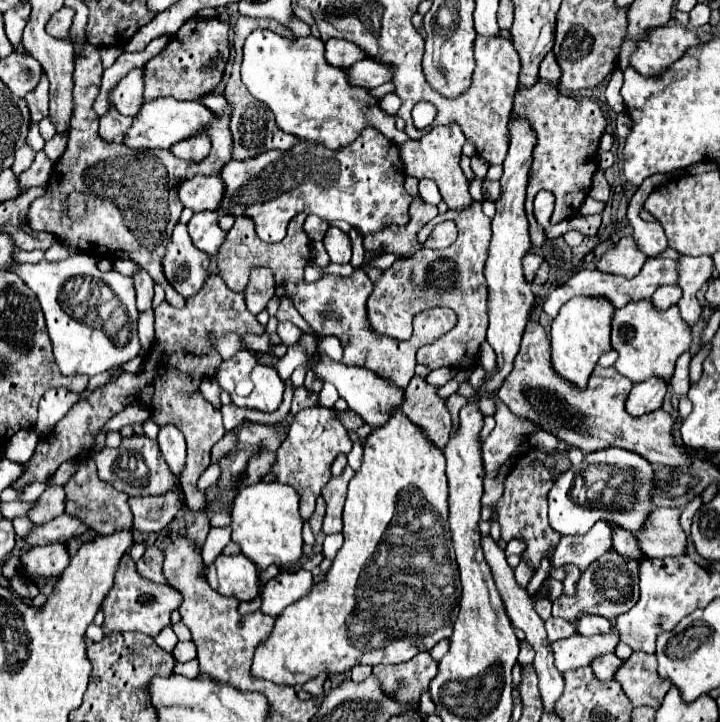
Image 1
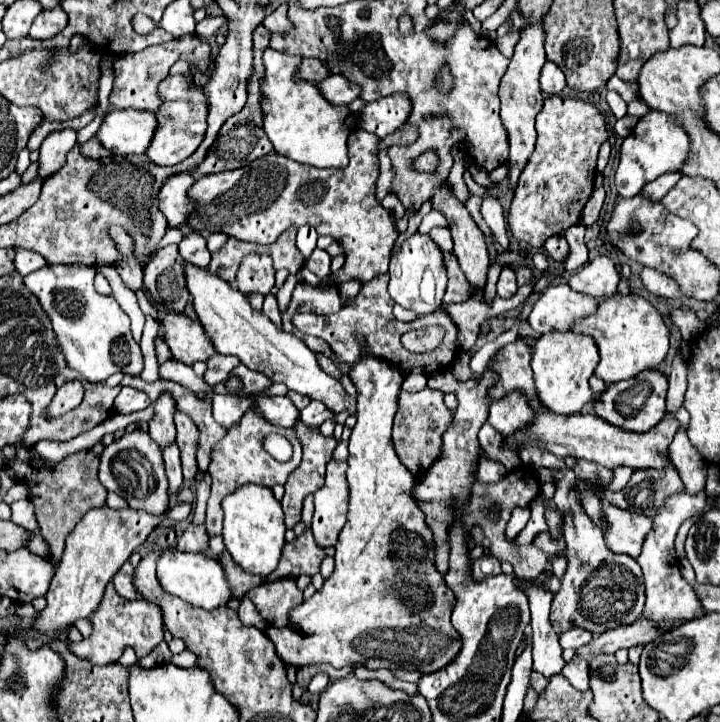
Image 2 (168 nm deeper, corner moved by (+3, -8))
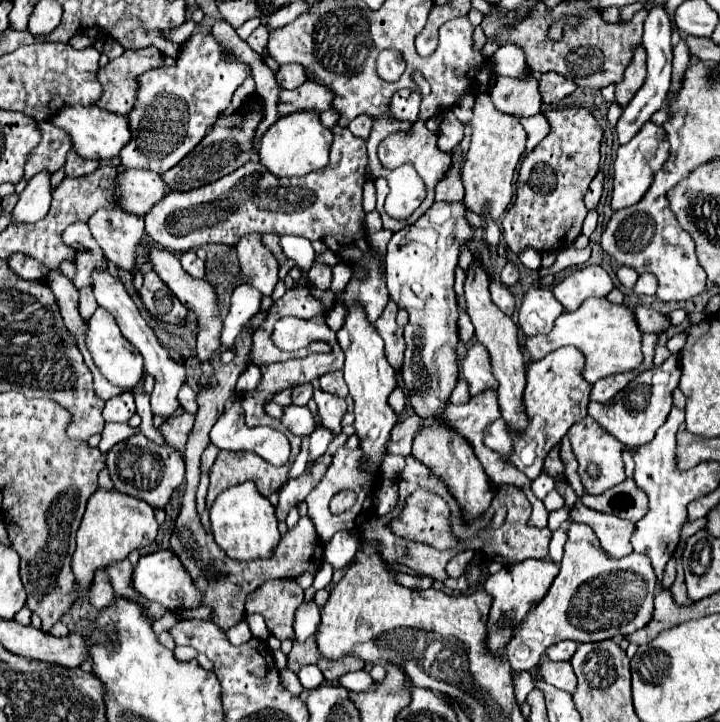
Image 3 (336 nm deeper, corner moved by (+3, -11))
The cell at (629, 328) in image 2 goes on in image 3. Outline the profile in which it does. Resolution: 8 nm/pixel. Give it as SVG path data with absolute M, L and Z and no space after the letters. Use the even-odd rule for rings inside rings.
M585 299L577 311L561 313L547 335L525 337L523 349L529 353L529 361L539 361L547 353L565 345L573 345L583 353L585 367L581 375L589 383L641 365L641 331L637 329L631 309L625 305L613 305L607 299Z

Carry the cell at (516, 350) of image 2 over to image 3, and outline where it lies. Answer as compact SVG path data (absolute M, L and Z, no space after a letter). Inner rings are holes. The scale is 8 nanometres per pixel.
M477 343L467 349L465 359L461 361L461 375L469 385L469 393L477 395L485 389L497 389L497 381L489 371L489 353Z

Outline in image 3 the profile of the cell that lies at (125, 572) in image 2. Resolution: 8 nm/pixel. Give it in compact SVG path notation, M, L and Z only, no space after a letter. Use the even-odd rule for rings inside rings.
M99 571L99 575L93 575L93 583L87 591L87 599L95 609L105 609L115 601L113 587L105 575L105 571Z

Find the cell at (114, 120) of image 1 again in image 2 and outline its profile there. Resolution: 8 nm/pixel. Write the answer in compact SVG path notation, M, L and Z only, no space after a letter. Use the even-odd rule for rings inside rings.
M91 138L89 142L85 142L85 144L81 146L81 152L83 152L83 156L87 156L87 158L95 158L95 160L111 156L111 152L105 150L105 146L103 146L99 140L95 140L95 138Z

